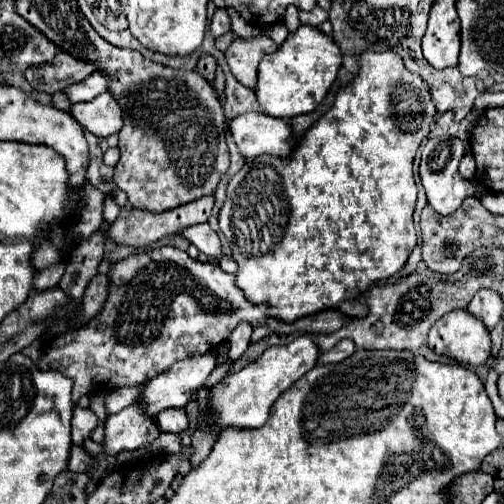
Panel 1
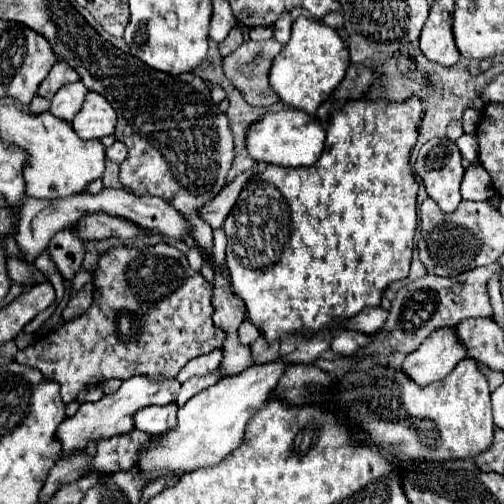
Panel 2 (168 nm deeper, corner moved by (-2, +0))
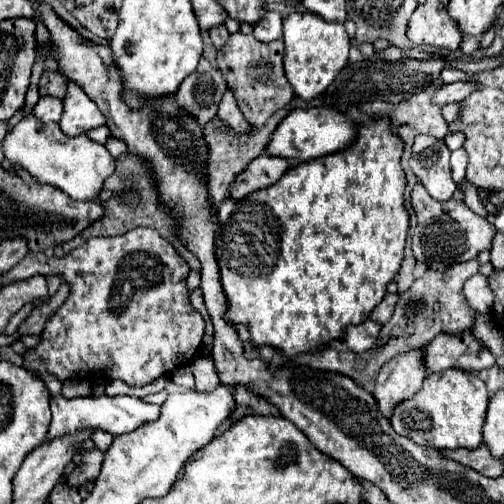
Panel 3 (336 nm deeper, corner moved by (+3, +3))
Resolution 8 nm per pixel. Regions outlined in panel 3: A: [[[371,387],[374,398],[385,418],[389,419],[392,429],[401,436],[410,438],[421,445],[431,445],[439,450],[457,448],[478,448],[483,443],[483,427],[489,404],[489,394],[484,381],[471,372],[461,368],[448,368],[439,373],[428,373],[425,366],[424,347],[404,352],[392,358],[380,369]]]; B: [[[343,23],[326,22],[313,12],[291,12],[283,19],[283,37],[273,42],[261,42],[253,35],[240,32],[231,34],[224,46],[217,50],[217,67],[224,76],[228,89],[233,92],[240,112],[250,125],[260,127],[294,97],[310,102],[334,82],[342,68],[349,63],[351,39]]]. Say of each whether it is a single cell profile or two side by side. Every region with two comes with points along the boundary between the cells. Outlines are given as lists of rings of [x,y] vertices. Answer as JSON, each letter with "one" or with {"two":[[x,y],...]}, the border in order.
{"A":{"two":[[429,373],[419,390],[409,398],[402,399],[392,409],[389,418]]},"B":{"two":[[282,39],[282,69],[284,78],[291,86],[295,95]]}}

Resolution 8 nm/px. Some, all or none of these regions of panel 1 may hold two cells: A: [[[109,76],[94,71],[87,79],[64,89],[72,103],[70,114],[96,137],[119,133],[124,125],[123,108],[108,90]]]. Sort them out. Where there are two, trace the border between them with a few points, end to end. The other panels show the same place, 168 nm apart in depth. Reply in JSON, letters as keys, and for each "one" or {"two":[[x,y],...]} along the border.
{"A":{"two":[[107,90],[104,90],[90,100],[72,104]]}}

